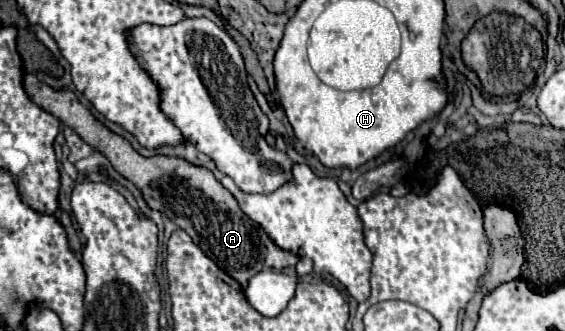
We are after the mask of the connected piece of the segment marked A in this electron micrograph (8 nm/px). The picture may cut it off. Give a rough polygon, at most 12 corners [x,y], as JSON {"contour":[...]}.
{"contour":[[24,75],[74,129],[242,287],[294,267],[206,167],[142,157],[74,91]]}

